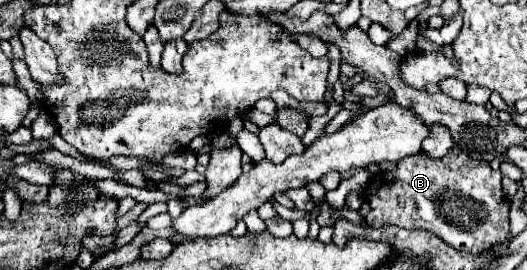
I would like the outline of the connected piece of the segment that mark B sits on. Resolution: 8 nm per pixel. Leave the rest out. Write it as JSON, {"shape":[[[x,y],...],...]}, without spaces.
{"shape":[[[456,146],[444,158],[428,158],[420,152],[402,158],[394,172],[378,172],[378,176],[370,178],[364,190],[364,200],[370,204],[366,222],[372,228],[392,224],[428,230],[456,250],[482,254],[510,236],[508,200],[500,180],[500,170],[492,170],[484,160],[468,158]]]}

